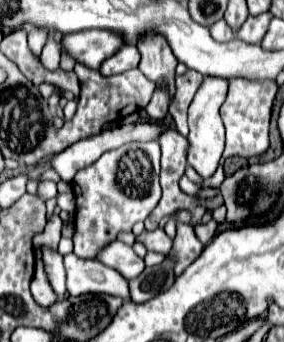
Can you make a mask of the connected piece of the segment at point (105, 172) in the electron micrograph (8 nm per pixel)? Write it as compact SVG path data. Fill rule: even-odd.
M133 142L109 150L95 164L79 170L73 178L77 198L75 212L75 254L79 258L97 258L97 254L121 232L131 232L135 222L143 222L161 198L159 186L159 142Z

